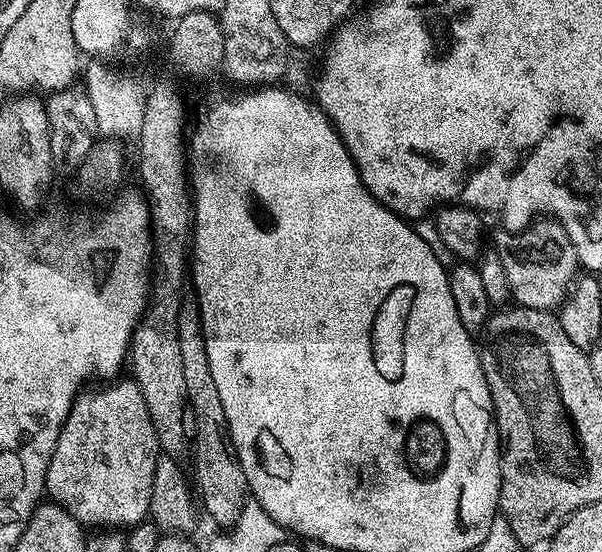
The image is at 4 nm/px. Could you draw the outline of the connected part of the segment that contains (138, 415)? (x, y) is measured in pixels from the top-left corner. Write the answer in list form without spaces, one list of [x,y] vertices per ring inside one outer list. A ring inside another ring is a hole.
[[[121,381],[102,386],[105,387],[102,391],[82,390],[59,433],[55,453],[51,453],[51,465],[47,465],[45,489],[48,498],[67,509],[77,523],[86,528],[93,527],[89,529],[128,529],[146,522],[155,465],[162,454],[139,385],[136,381],[117,382]]]

